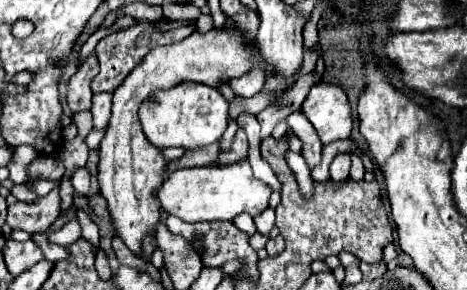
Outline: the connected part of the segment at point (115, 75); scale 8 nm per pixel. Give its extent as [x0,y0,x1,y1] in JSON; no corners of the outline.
[92,21,194,93]

